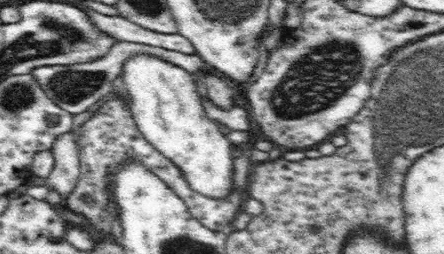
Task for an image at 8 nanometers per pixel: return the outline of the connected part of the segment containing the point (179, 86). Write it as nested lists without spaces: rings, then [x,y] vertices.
[[[132,53],[121,64],[121,79],[129,96],[134,122],[158,152],[170,159],[183,174],[194,192],[222,200],[230,194],[247,198],[238,186],[234,169],[234,146],[220,132],[218,123],[210,120],[199,100],[194,73],[152,53]]]

